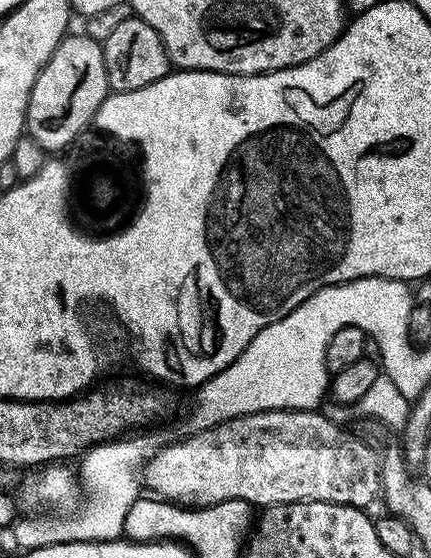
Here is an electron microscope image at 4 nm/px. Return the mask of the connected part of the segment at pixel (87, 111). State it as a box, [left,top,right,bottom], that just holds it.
[25,34,110,154]

